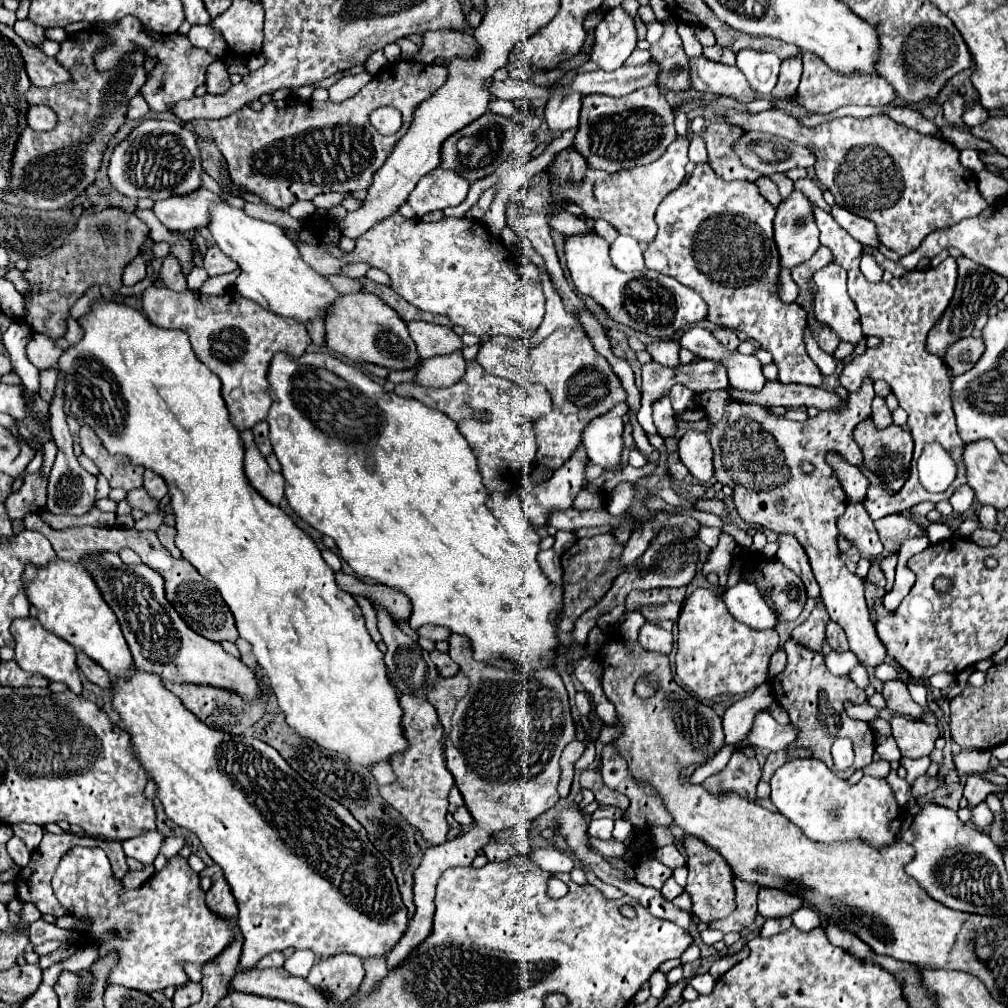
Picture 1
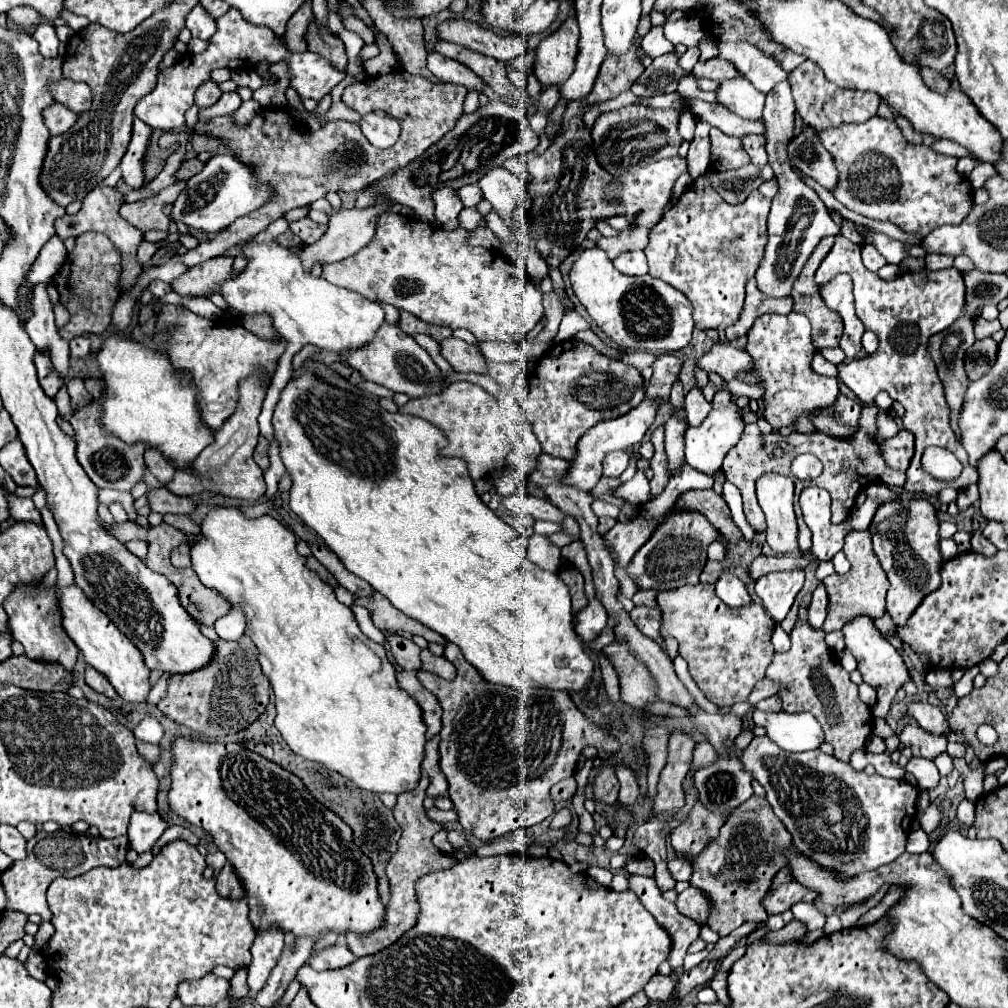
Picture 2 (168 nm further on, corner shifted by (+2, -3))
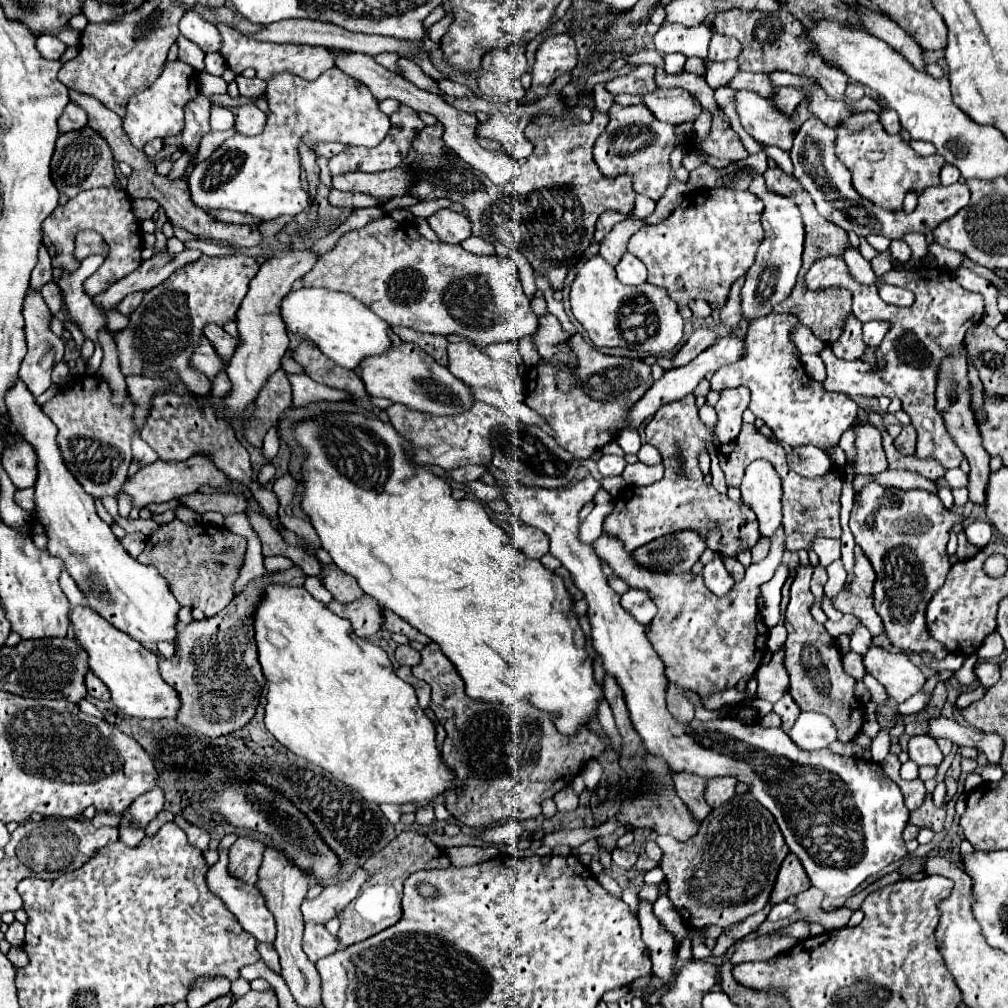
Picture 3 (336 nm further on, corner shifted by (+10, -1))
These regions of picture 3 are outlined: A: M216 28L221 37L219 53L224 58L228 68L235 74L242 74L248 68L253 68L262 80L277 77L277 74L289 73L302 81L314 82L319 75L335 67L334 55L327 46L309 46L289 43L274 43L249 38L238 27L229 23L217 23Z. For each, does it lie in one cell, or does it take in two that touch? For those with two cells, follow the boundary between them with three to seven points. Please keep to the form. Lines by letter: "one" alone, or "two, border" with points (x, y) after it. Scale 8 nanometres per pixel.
A: one

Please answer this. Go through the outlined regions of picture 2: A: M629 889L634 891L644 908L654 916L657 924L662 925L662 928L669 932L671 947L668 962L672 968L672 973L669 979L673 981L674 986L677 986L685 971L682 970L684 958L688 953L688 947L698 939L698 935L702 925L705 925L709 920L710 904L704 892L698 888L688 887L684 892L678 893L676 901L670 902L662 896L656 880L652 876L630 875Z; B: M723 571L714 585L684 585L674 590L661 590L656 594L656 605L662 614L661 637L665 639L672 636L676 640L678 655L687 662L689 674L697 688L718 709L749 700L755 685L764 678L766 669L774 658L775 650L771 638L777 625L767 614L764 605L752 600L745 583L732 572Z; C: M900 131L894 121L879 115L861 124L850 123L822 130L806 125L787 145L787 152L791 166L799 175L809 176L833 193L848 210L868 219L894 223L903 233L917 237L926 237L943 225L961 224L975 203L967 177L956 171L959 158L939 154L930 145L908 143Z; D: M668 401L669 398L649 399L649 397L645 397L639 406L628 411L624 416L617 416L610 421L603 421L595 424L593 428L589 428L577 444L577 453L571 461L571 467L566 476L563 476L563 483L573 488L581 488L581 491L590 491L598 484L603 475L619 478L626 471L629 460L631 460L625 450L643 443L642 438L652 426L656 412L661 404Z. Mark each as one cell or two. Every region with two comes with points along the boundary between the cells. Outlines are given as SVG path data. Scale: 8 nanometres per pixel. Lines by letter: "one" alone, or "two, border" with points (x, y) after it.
A: two, border (673, 902), (679, 911), (701, 925)
B: two, border (714, 584), (714, 592), (730, 607), (739, 607), (753, 601)
C: two, border (816, 130), (815, 132), (823, 147), (833, 157), (834, 165), (838, 172), (833, 192)
D: two, border (624, 451), (610, 451), (603, 458), (603, 474)

